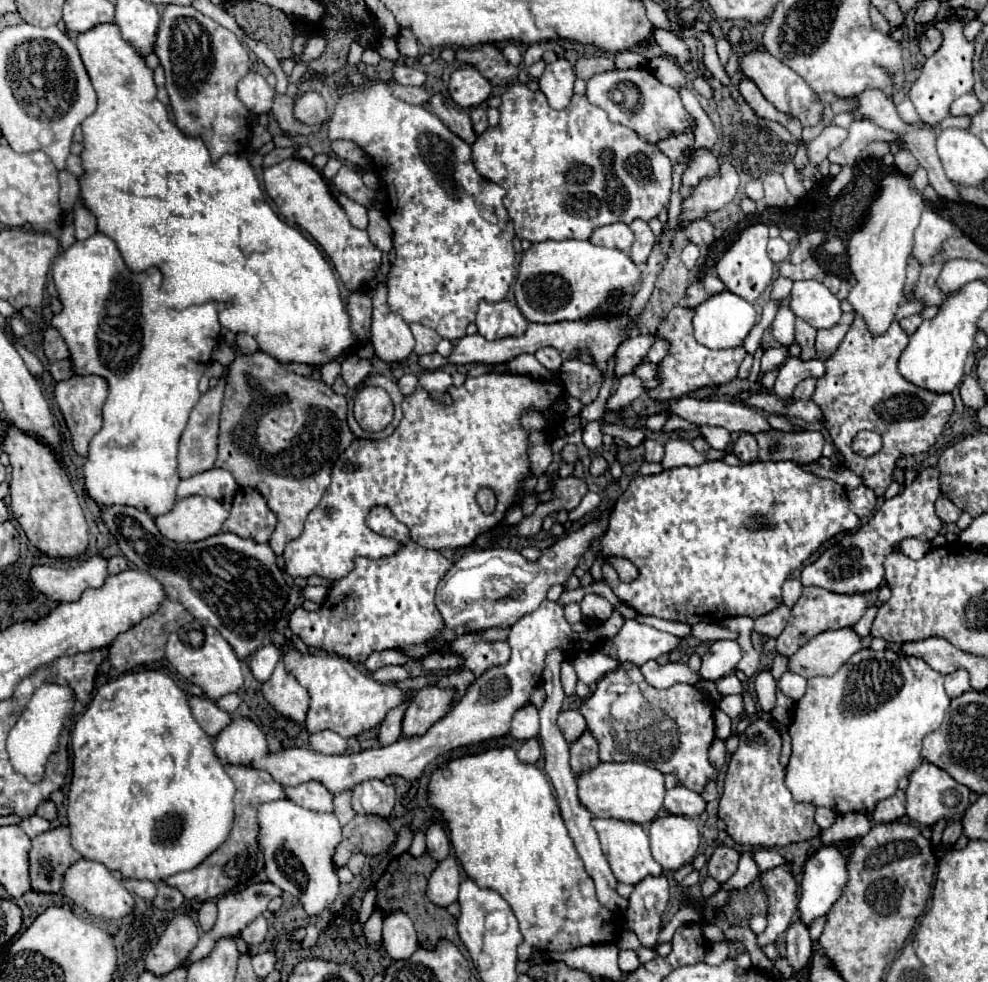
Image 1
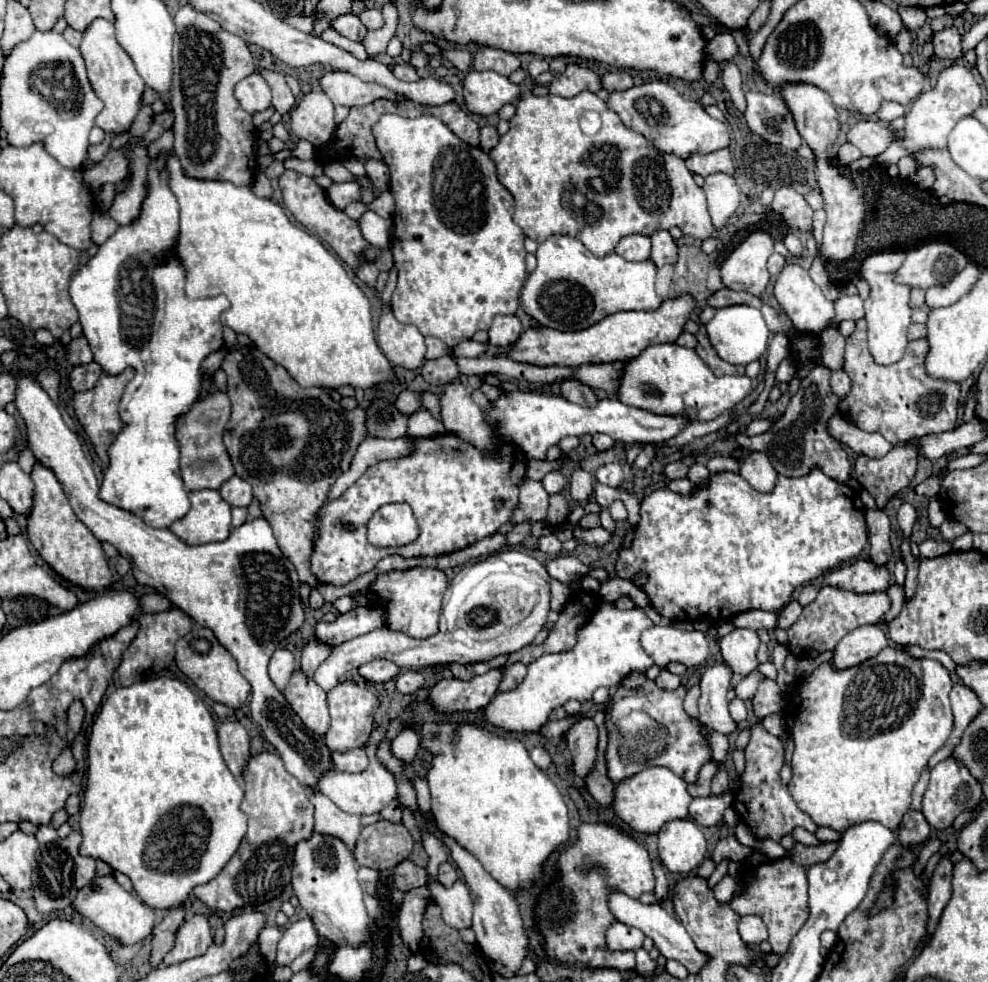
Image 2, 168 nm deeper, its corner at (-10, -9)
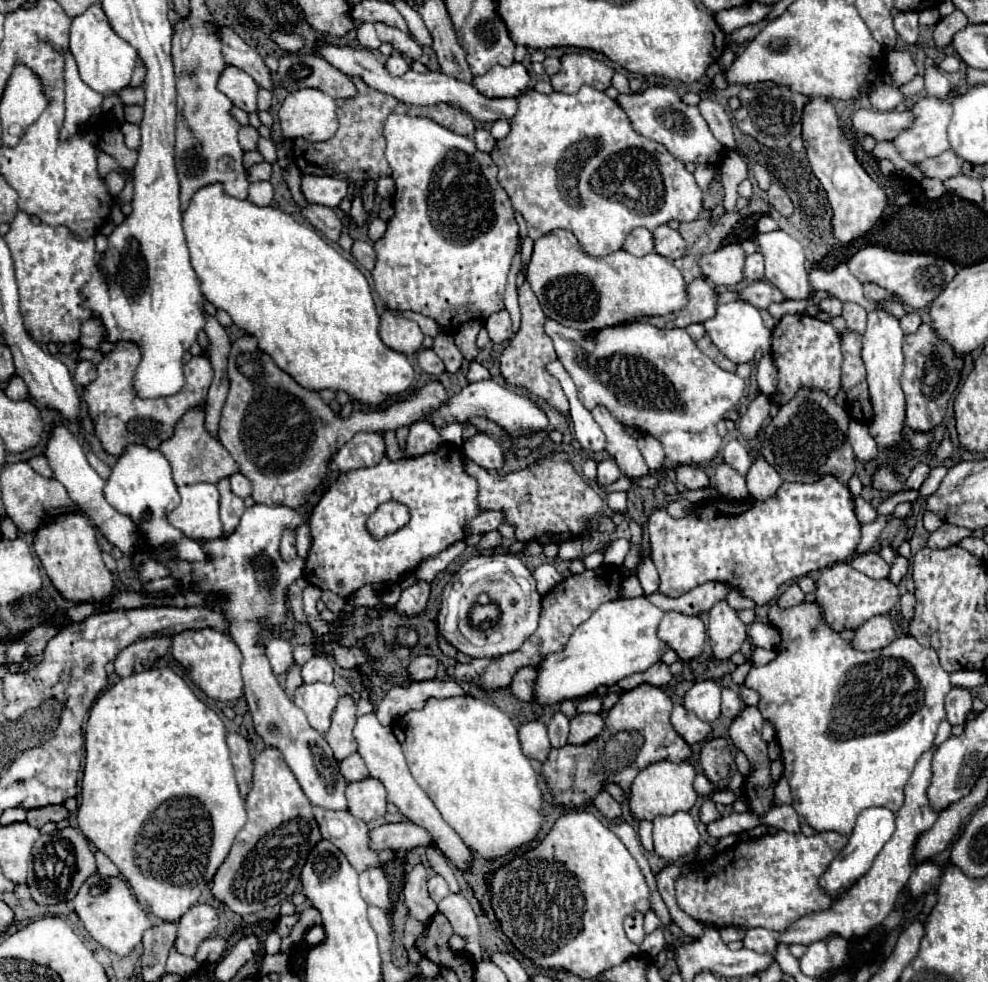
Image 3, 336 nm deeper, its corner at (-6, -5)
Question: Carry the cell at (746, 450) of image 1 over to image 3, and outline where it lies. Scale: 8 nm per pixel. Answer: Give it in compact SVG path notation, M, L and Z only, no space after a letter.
M758 458L758 460L754 460L754 464L746 476L746 484L748 484L748 492L752 498L768 500L782 486L782 478L764 458Z

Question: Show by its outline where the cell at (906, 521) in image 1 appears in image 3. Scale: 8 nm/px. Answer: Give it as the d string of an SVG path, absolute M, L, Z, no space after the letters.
M860 554L856 558L852 558L850 562L858 572L864 572L870 578L888 578L890 574L890 566L880 558L880 554Z

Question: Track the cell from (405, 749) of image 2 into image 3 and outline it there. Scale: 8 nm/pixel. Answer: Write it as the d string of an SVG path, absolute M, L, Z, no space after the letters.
M418 864L408 872L406 884L404 884L404 898L406 898L408 914L422 922L428 922L438 910L432 898L428 896L426 882L428 882L428 868L424 864Z

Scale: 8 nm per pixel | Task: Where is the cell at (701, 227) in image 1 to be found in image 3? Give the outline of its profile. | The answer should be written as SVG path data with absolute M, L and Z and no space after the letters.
M582 86L582 88L578 90L578 94L554 92L554 94L550 94L550 96L540 94L540 92L536 92L536 90L526 90L526 92L522 92L522 94L518 96L518 112L516 112L516 116L512 118L510 126L512 126L510 134L508 134L502 142L496 142L496 146L494 146L494 150L492 150L490 156L492 156L494 164L498 166L498 182L500 182L500 186L508 192L508 196L510 196L510 200L512 200L512 206L514 206L518 212L522 212L522 216L524 216L524 220L526 220L526 224L528 224L528 236L530 236L532 240L536 240L536 238L540 238L540 236L544 236L544 234L556 230L556 228L564 228L564 230L570 230L570 232L578 238L582 250L588 252L590 256L606 256L606 254L612 254L612 252L616 252L616 250L620 250L622 244L624 244L624 240L626 240L626 236L628 236L634 228L638 228L638 226L644 226L644 228L648 228L648 230L654 230L656 226L666 224L666 222L670 222L670 220L692 222L692 220L698 218L698 214L700 214L700 210L702 210L702 190L700 190L698 184L694 182L694 176L684 168L684 164L678 162L662 144L658 144L658 142L654 142L654 140L650 140L650 138L640 136L640 134L632 128L632 122L630 122L628 114L618 106L618 102L616 102L616 100L610 100L610 98L608 98L604 92L600 92L600 90L594 90L594 88L590 88L590 86Z

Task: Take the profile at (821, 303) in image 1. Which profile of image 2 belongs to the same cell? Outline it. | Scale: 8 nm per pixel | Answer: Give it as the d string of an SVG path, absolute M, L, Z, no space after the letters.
M788 264L776 284L774 284L774 294L776 294L776 300L778 304L786 310L786 314L790 316L794 328L798 328L800 332L806 332L806 334L820 334L822 330L830 328L834 324L834 318L836 318L836 312L834 312L834 302L828 300L820 286L816 286L812 282L812 278L808 276L808 272L800 266L800 264Z

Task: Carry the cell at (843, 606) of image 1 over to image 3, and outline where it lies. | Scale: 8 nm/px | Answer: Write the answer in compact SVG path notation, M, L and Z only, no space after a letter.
M840 562L834 566L828 566L822 570L818 582L816 582L816 602L822 604L824 608L824 618L830 624L832 630L848 630L848 628L858 628L866 620L878 614L890 612L900 598L898 586L890 582L888 578L884 580L874 580L868 578L866 574L854 570L848 562Z

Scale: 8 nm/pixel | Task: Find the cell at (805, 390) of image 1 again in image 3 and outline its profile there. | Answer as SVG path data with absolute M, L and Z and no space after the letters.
M800 390L796 398L784 404L776 418L764 430L762 456L776 468L786 482L818 482L830 474L838 482L848 484L856 470L856 458L848 442L850 416L830 396L820 390Z

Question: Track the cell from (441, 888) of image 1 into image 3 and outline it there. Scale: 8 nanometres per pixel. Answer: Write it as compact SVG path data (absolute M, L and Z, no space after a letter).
M450 894L438 904L438 910L450 920L454 934L462 936L466 940L464 952L474 960L480 962L482 950L480 950L480 928L474 910L470 908L468 900L462 894Z

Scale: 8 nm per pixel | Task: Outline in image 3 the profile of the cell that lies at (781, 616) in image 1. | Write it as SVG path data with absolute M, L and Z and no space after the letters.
M790 584L790 586L786 588L786 592L778 598L778 606L790 608L790 606L796 606L796 604L804 602L804 598L806 598L806 594L800 590L800 586L798 586L798 584Z

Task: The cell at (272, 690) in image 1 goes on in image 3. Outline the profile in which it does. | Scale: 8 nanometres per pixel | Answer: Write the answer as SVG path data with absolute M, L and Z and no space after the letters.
M314 682L302 684L292 700L306 714L310 726L320 734L324 734L330 728L330 718L340 700L340 694L334 684Z

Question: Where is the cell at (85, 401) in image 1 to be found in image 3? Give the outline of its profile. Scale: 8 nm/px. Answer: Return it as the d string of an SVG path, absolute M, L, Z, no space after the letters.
M120 340L116 344L116 348L112 352L108 352L104 356L104 360L98 364L96 380L84 388L82 396L88 406L88 414L94 422L96 434L108 454L120 456L128 444L144 444L144 446L156 450L164 440L172 438L178 420L188 410L192 410L204 402L212 376L214 376L206 354L194 356L190 362L184 364L184 388L178 394L144 400L136 394L136 390L132 386L140 360L142 360L142 354L140 354L138 344Z

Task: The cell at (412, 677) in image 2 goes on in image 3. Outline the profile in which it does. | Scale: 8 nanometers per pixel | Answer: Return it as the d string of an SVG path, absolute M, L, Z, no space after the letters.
M418 656L408 666L408 674L416 682L436 678L436 670L438 670L438 658L434 658L434 656Z

